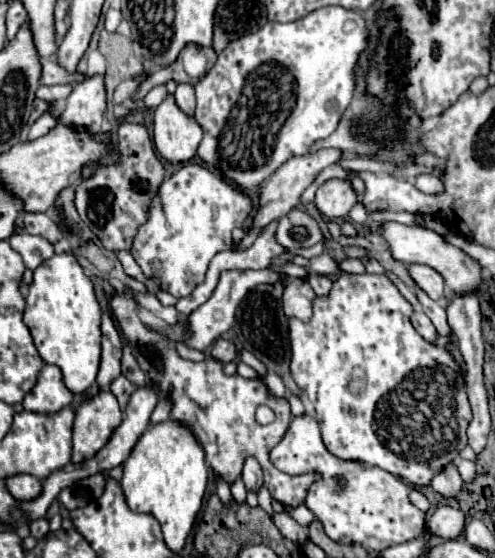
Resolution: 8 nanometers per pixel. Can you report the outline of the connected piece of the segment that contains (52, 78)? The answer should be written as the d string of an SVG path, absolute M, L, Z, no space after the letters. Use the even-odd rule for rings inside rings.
M40 58L42 64L42 76L40 76L40 84L50 86L50 84L76 84L78 80L84 80L86 76L78 76L78 74L66 74L66 70L62 70L54 58Z

